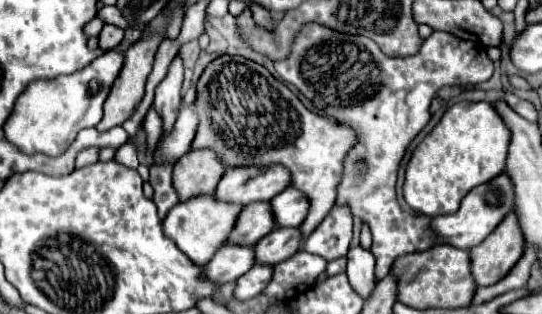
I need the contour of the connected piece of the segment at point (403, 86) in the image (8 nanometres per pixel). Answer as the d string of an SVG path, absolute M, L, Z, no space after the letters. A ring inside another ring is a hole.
M304 24L296 34L290 56L274 62L284 82L296 86L312 106L326 118L350 126L356 132L356 144L344 158L344 174L338 184L338 204L350 204L352 214L362 218L372 230L372 254L376 258L376 276L382 280L396 256L422 252L436 244L436 232L430 230L430 216L404 214L396 202L396 176L400 160L414 136L430 120L430 102L442 86L480 84L492 76L492 60L482 44L462 40L444 30L434 30L414 56L386 56L380 46L366 36L344 34L324 24ZM364 158L368 172L362 178L354 174L354 162Z

